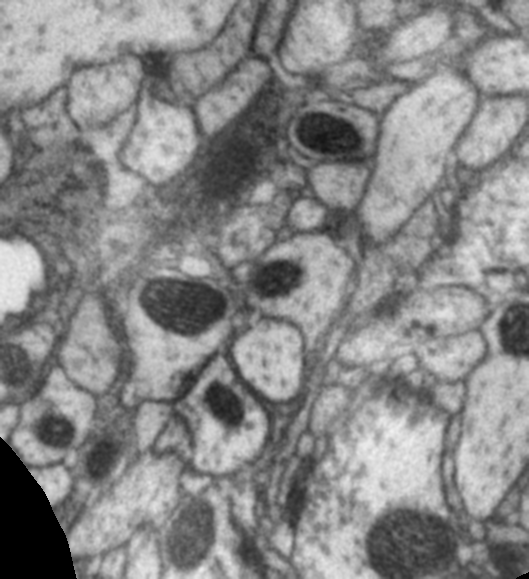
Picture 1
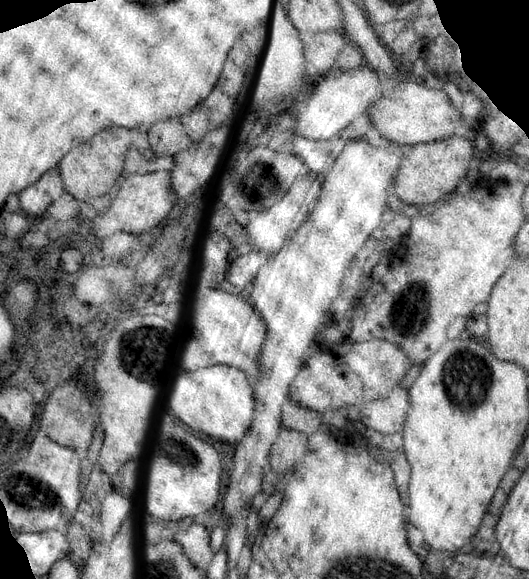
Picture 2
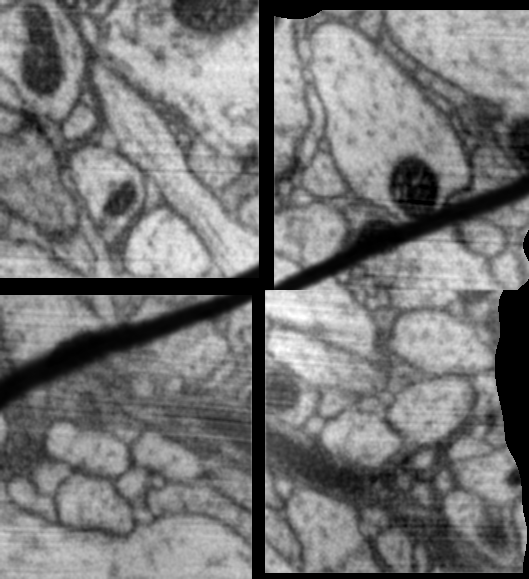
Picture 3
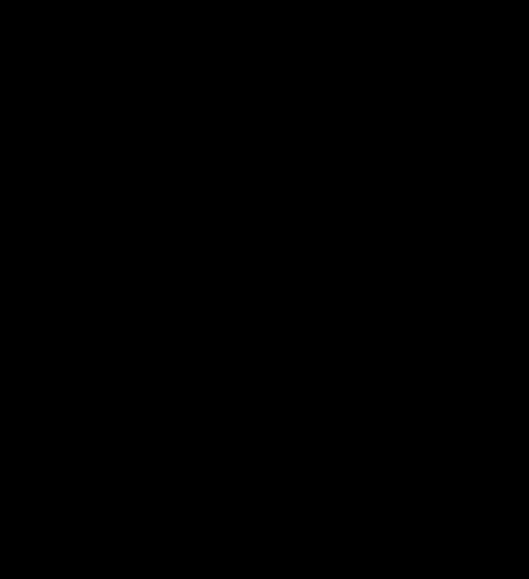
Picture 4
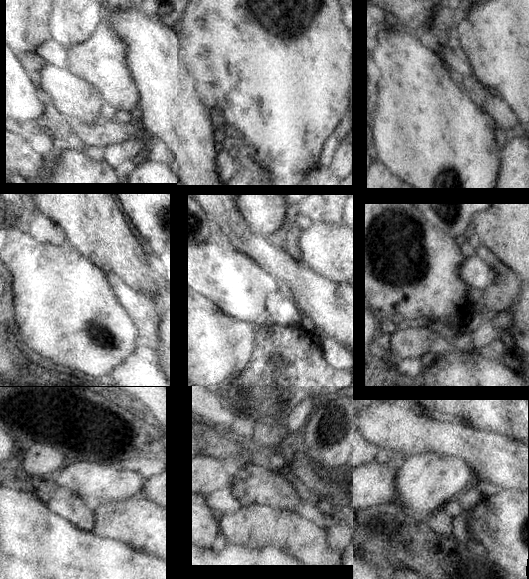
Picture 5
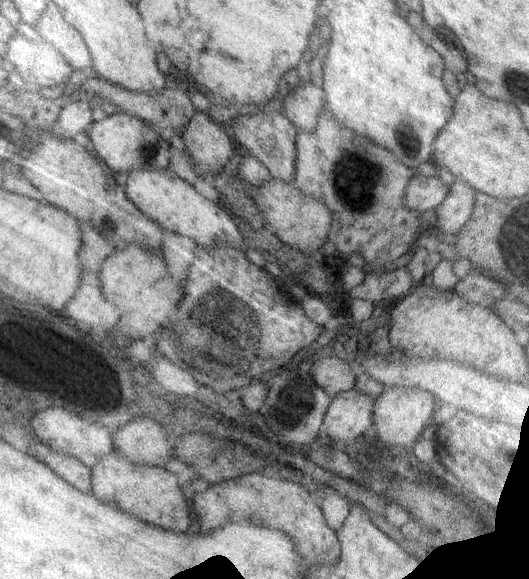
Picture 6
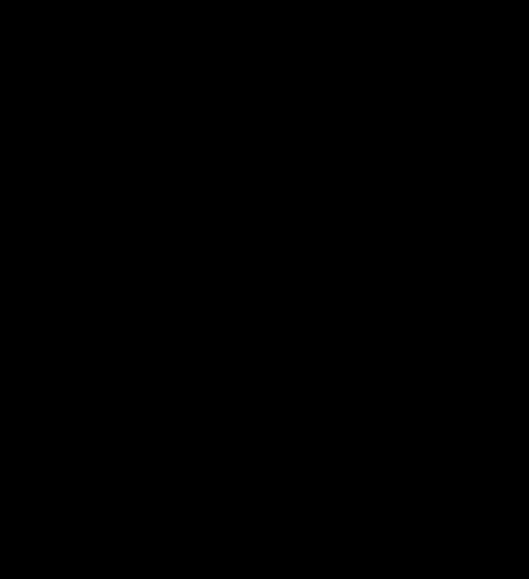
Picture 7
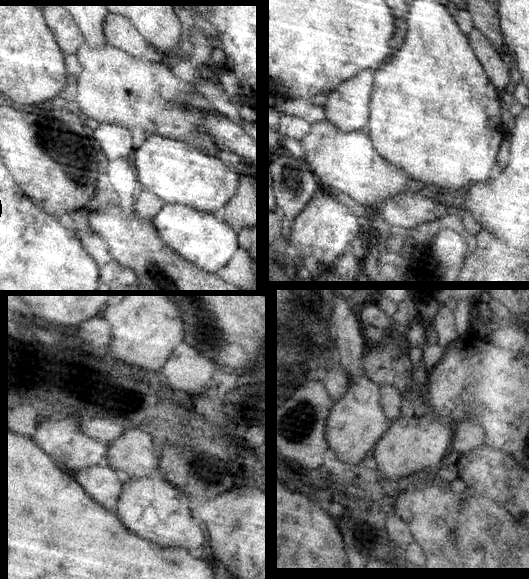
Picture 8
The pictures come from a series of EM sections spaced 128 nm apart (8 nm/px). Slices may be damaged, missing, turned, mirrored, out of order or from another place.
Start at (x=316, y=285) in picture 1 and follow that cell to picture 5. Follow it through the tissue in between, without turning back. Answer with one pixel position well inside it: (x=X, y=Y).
(x=216, y=346)

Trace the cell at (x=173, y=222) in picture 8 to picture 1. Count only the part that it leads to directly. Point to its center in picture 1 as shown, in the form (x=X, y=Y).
(x=271, y=361)

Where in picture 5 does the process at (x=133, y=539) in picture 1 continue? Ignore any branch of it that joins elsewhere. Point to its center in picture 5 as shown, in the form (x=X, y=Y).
(x=73, y=97)

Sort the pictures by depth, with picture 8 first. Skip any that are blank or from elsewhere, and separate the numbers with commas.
8, 6, 5, 3, 2, 1

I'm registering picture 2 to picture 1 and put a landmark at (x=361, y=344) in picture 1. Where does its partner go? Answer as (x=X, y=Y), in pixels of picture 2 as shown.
(x=314, y=400)

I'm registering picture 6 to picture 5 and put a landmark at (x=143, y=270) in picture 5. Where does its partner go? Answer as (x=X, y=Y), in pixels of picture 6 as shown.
(x=114, y=197)

